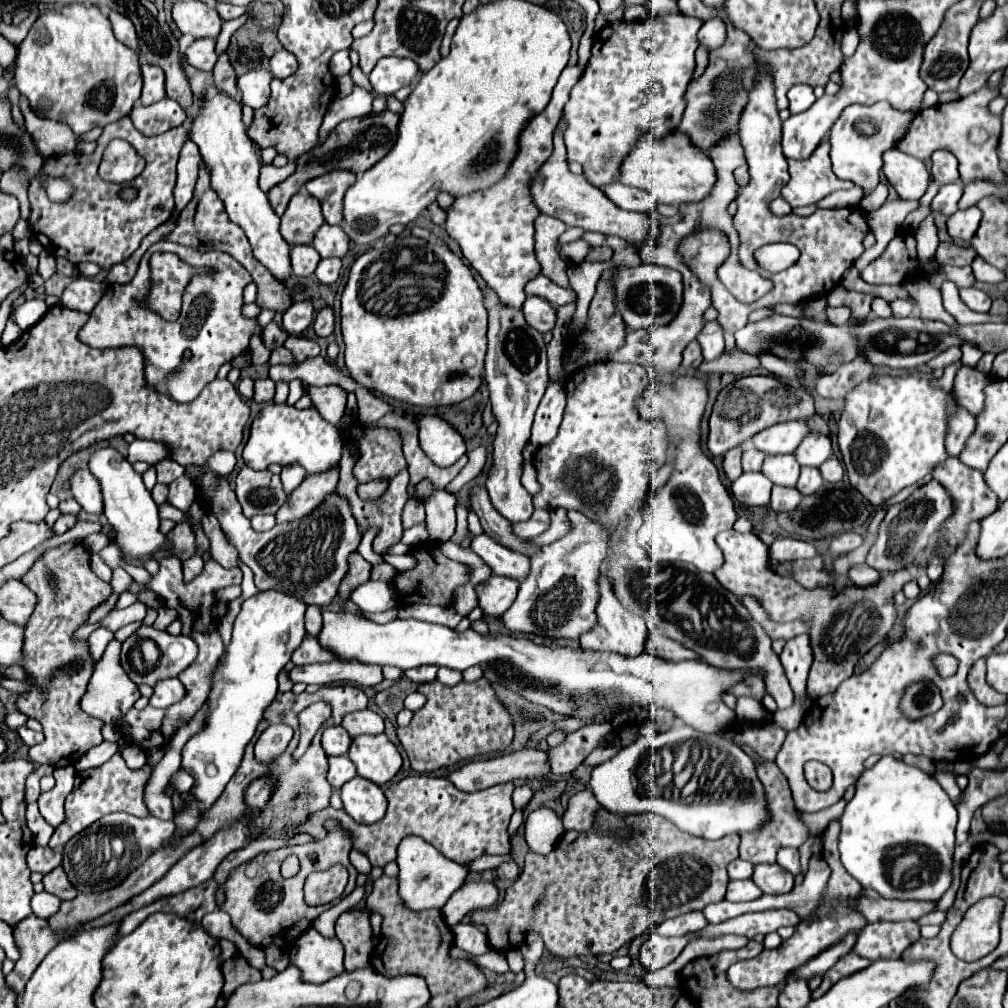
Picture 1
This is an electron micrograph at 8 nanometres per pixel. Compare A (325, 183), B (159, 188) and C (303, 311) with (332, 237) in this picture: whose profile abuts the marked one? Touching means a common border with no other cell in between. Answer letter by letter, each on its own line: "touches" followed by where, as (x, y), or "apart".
A: touches (333, 224)
B: apart
C: apart

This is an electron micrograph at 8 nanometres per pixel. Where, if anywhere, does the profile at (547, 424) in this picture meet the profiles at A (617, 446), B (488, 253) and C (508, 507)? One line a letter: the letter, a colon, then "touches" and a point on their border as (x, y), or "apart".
A: touches (561, 419)
B: apart
C: touches (535, 411)

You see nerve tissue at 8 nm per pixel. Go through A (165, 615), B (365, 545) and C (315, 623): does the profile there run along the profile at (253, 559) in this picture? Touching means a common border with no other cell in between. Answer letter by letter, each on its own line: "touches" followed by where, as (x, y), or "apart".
A: apart
B: touches (359, 541)
C: touches (316, 604)

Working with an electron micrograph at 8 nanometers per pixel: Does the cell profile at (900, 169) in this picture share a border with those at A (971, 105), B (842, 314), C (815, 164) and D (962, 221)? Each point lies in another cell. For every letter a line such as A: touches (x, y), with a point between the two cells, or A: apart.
A: touches (909, 155)
B: apart
C: apart
D: apart

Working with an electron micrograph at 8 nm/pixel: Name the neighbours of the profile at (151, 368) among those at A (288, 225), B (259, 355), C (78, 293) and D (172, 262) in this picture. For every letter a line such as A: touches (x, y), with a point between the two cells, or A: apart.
A: apart
B: touches (250, 338)
C: touches (100, 298)
D: touches (150, 282)

